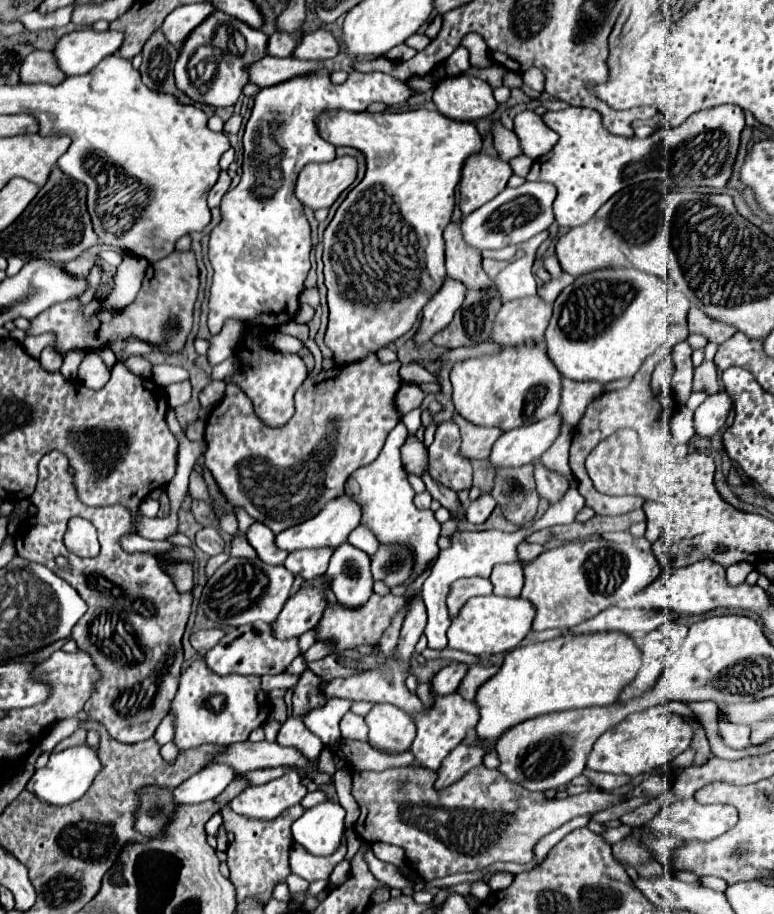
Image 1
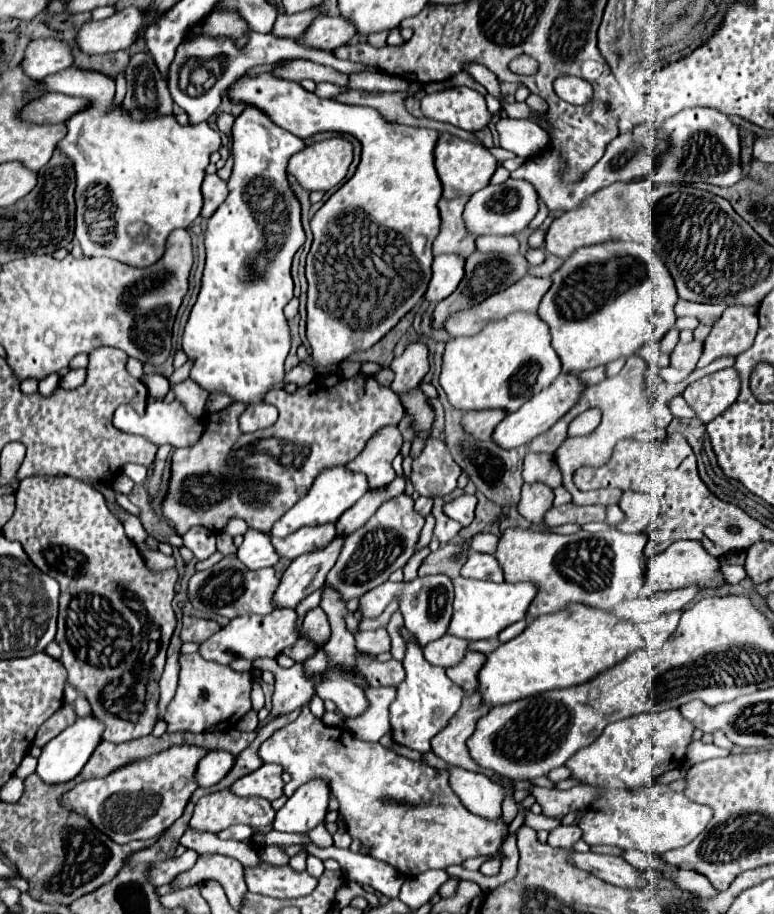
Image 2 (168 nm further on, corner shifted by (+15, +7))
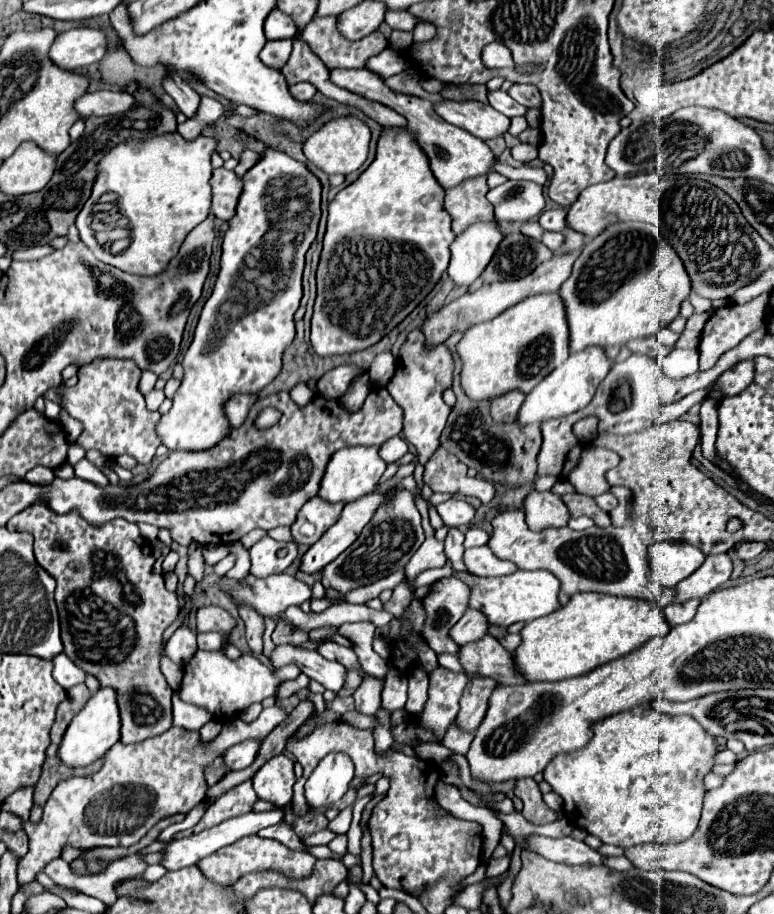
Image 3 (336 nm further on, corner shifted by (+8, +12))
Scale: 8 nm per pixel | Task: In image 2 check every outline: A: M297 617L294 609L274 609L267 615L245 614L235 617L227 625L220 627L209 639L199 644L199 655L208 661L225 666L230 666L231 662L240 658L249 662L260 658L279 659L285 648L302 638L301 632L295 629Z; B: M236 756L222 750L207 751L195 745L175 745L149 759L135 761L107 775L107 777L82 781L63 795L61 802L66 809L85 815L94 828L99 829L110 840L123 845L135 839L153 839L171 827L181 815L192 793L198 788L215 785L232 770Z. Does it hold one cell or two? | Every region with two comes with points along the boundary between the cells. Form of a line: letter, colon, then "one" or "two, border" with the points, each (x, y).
A: one
B: two, border (208, 752), (198, 761), (193, 769), (193, 780), (198, 787)

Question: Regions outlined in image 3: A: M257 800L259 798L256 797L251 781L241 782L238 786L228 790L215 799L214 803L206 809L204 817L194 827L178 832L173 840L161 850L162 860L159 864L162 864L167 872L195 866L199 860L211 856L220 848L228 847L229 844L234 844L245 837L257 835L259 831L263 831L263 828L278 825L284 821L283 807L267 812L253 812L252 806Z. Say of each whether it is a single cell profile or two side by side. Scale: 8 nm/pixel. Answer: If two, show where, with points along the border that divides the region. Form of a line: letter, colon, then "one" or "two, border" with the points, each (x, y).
A: two, border (252, 812), (247, 811), (243, 814), (229, 817), (198, 833), (174, 838)

